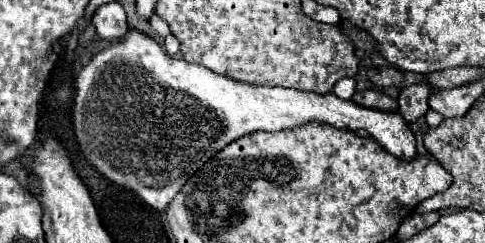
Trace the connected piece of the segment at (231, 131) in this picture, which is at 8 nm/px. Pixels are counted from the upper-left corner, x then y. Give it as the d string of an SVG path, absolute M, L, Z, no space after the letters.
M129 30L121 42L111 44L109 48L95 54L73 80L73 88L75 96L71 116L79 152L103 178L119 184L125 190L135 192L159 212L165 212L173 196L207 160L219 154L233 140L239 140L241 136L253 134L257 130L277 132L287 128L301 128L309 122L329 124L353 132L363 128L393 156L403 160L411 160L415 156L415 136L407 120L399 116L399 112L377 112L373 108L361 108L351 100L341 100L333 92L323 96L281 86L265 88L257 84L243 84L227 76L215 74L205 66L175 60L159 46L159 42L135 30Z

